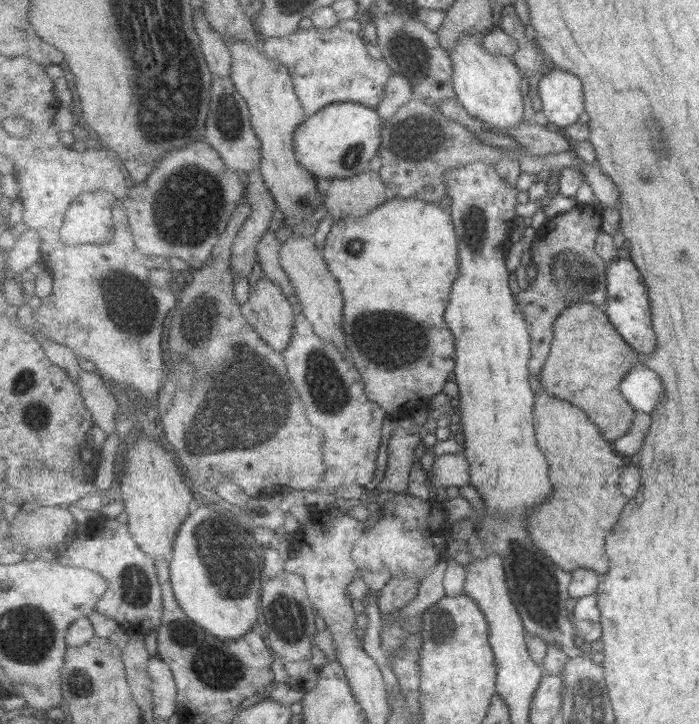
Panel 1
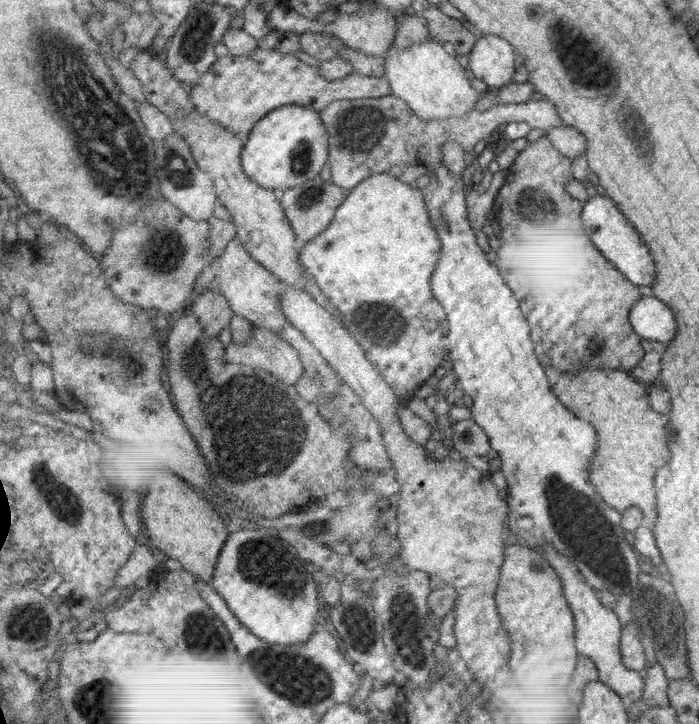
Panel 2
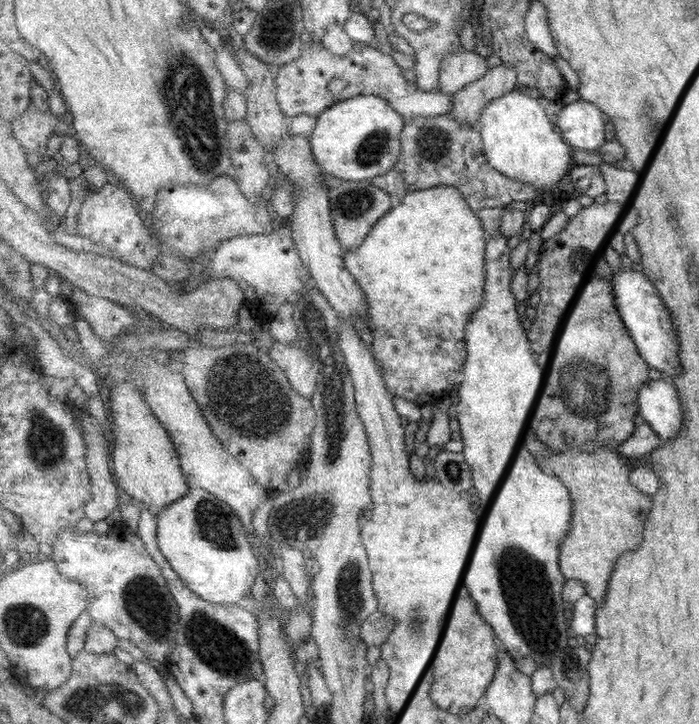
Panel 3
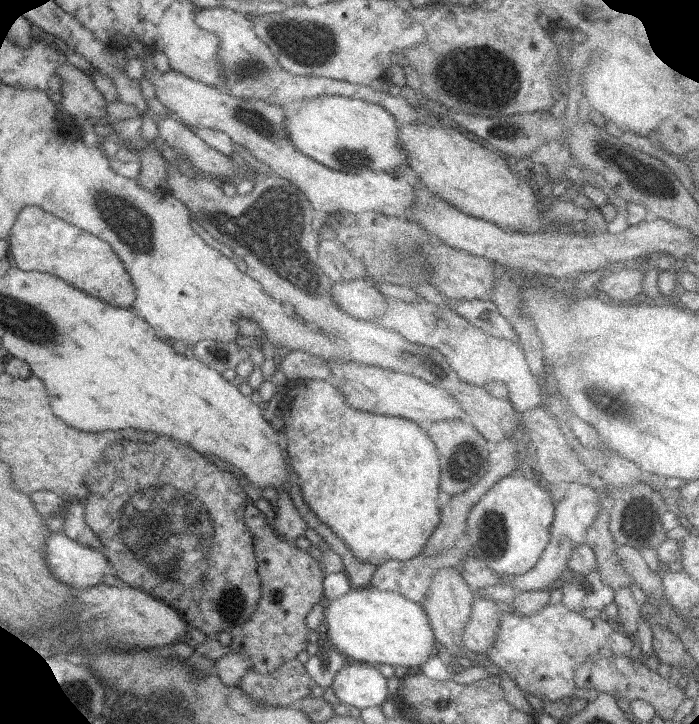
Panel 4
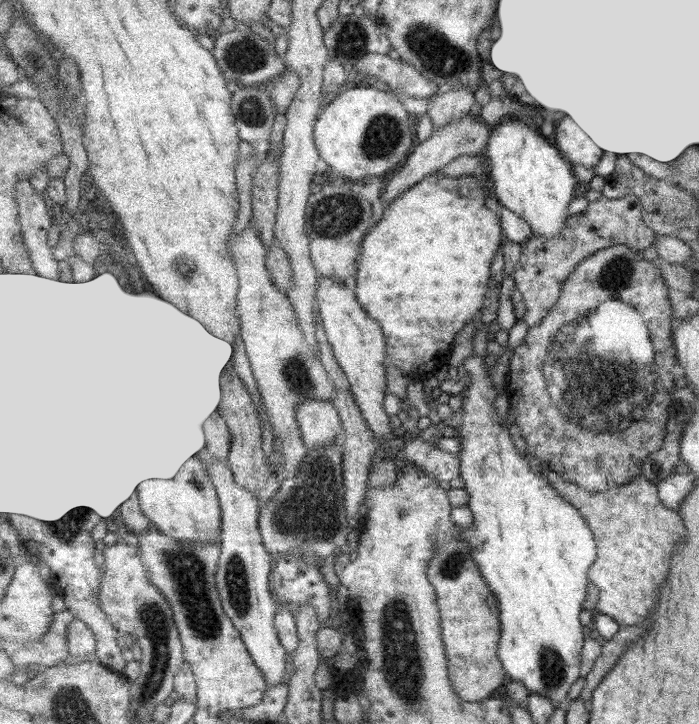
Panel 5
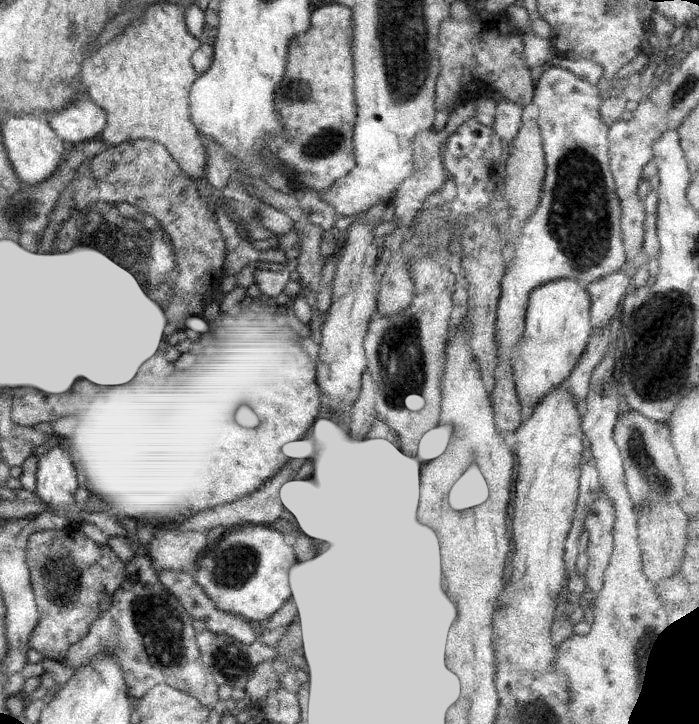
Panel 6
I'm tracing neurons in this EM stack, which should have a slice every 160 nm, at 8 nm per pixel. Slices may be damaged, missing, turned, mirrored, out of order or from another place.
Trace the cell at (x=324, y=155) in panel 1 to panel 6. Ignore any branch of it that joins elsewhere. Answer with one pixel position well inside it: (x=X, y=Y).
(x=251, y=571)

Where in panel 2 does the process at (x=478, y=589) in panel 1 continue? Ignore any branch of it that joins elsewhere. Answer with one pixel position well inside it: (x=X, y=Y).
(x=600, y=629)

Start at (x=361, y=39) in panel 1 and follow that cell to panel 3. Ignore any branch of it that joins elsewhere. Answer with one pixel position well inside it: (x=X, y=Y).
(x=303, y=87)

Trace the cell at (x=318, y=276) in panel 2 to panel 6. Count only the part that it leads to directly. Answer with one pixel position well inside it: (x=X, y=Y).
(x=231, y=428)

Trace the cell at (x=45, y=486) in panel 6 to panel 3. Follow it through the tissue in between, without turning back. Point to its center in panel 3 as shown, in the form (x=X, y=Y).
(x=582, y=124)

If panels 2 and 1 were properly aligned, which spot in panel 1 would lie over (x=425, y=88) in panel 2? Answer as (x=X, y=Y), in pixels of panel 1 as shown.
(x=494, y=117)

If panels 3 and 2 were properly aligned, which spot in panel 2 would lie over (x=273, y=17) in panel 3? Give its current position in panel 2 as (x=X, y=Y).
(x=182, y=49)

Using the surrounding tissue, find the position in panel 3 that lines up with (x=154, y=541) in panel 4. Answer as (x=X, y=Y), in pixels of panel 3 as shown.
(x=604, y=376)

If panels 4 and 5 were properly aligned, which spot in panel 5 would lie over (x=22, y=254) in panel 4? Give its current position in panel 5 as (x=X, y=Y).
(x=497, y=674)

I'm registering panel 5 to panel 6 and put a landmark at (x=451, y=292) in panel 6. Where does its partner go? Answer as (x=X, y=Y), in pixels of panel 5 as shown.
(x=279, y=463)

